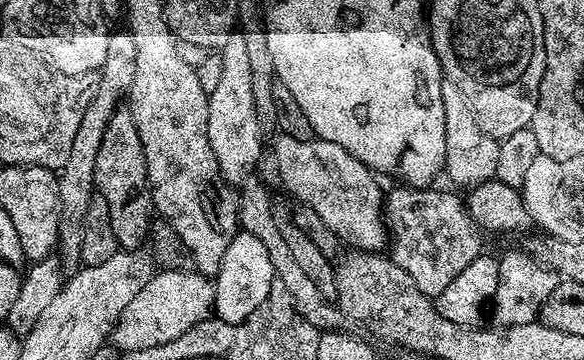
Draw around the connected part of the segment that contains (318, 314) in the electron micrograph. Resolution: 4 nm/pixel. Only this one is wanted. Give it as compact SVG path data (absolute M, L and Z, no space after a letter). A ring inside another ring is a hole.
M255 179L248 180L245 188L247 190L237 197L237 208L239 211L239 223L242 232L261 239L261 243L265 247L265 251L269 251L269 259L273 263L273 271L275 272L275 280L285 283L285 291L289 291L289 295L293 295L293 303L297 307L297 311L309 323L313 323L313 327L320 331L339 331L344 328L345 318L343 312L339 310L338 304L326 301L324 290L318 289L313 279L309 279L309 275L305 275L305 271L301 271L301 267L297 267L293 255L289 251L289 247L285 244L285 239L281 239L281 227L275 218L276 206L271 206L271 197L255 182Z

